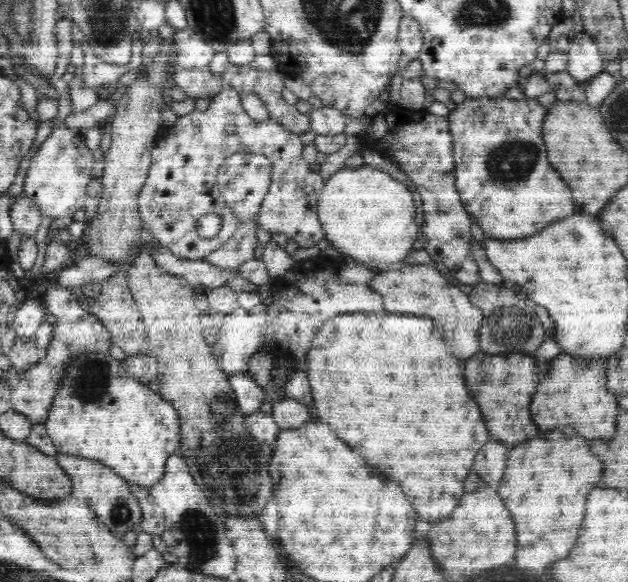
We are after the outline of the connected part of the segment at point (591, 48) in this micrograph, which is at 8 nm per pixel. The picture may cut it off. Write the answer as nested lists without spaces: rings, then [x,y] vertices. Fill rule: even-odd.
[[[584,31],[576,32],[570,37],[567,56],[567,71],[578,83],[586,84],[604,72],[606,60],[594,38]]]

